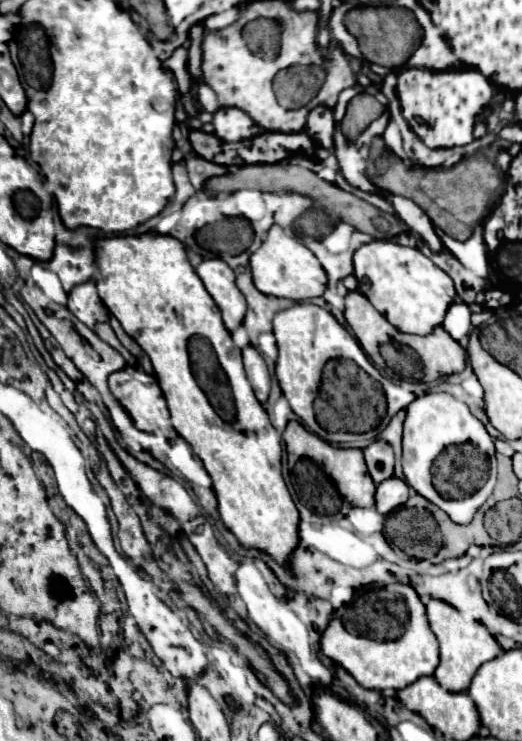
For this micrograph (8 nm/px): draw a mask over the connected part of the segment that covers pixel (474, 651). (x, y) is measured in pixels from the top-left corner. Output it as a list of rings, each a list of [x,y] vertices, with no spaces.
[[[430,599],[426,603],[426,615],[428,615],[428,623],[430,623],[430,629],[434,631],[434,635],[438,637],[438,643],[440,643],[440,663],[434,671],[434,679],[446,689],[446,691],[452,691],[452,693],[460,693],[460,691],[466,691],[470,687],[470,681],[474,677],[474,673],[478,671],[478,667],[490,659],[494,659],[502,647],[496,643],[495,636],[500,636],[494,633],[486,623],[471,619],[470,611],[460,611],[467,614],[469,618],[458,615],[455,607],[448,605],[446,601],[440,601],[440,599]]]

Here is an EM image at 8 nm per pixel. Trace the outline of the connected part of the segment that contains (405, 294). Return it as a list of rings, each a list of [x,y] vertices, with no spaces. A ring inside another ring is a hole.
[[[370,241],[362,245],[354,253],[354,275],[360,281],[360,291],[368,297],[368,301],[402,333],[428,335],[436,325],[442,323],[446,309],[452,305],[456,291],[452,279],[440,267],[436,267],[426,255],[422,255],[416,247],[404,247],[392,241]]]

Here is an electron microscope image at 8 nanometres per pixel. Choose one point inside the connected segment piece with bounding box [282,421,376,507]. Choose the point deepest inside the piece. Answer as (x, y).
(346, 467)

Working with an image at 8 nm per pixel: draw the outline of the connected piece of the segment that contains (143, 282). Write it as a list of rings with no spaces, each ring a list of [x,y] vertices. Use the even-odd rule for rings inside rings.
[[[150,233],[140,237],[108,237],[100,239],[96,245],[96,265],[100,269],[96,281],[98,295],[108,311],[122,323],[124,331],[132,335],[150,357],[156,379],[168,401],[172,425],[178,435],[190,443],[212,477],[212,489],[218,497],[224,527],[236,535],[242,547],[258,549],[270,555],[278,565],[288,567],[300,541],[300,513],[282,477],[280,435],[270,427],[266,411],[256,401],[242,367],[240,349],[224,327],[220,309],[216,309],[208,291],[200,285],[200,277],[196,277],[184,245],[174,237]],[[192,335],[202,335],[214,345],[218,363],[226,371],[236,399],[238,415],[234,423],[226,423],[216,415],[192,375],[188,361],[188,339]]]

